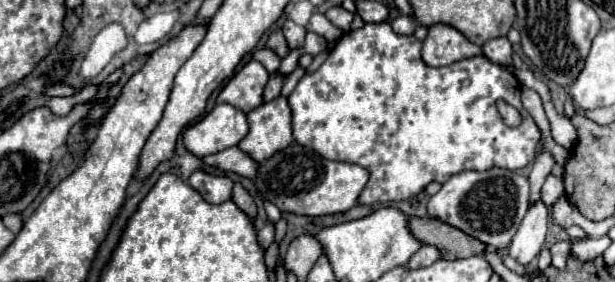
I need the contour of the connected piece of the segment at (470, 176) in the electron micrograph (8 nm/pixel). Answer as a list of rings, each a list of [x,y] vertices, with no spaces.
[[[487,169],[487,171],[461,171],[449,181],[445,181],[427,203],[427,213],[459,231],[479,239],[481,243],[507,249],[513,235],[517,233],[521,219],[525,217],[529,201],[529,181],[527,177],[513,173],[509,169]]]

